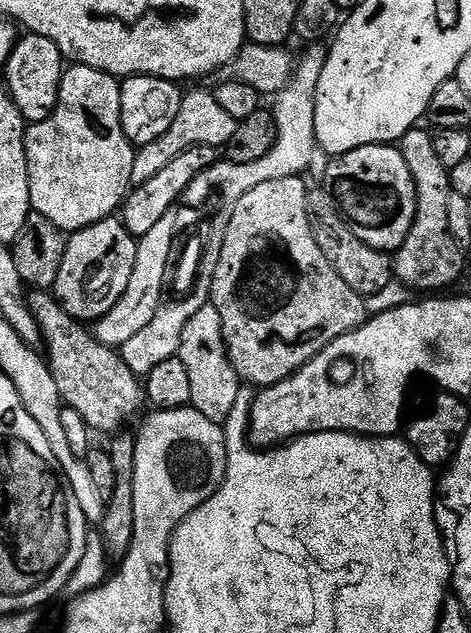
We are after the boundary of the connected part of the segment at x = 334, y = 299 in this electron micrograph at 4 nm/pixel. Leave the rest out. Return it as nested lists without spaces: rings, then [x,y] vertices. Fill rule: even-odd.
[[[293,175],[280,181],[264,181],[244,193],[228,221],[224,245],[212,273],[214,280],[210,283],[208,299],[216,313],[220,313],[226,356],[243,384],[250,386],[251,383],[254,389],[271,387],[296,374],[329,343],[362,326],[368,318],[365,298],[338,276],[320,245],[316,245],[306,213],[308,186],[305,182],[305,178]]]

